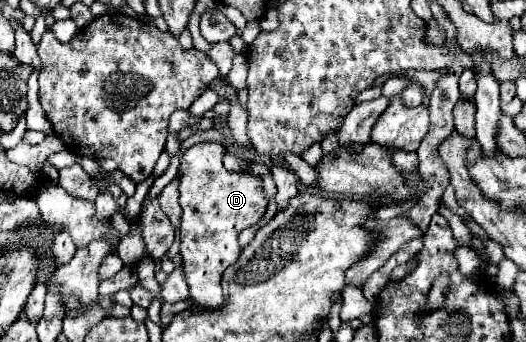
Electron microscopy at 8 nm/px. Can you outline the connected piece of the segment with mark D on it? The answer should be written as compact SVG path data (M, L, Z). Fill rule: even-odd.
M197 143L191 149L185 151L181 161L181 185L179 185L179 203L183 207L181 215L181 257L185 265L185 279L189 283L189 297L197 305L209 305L217 307L223 303L221 293L221 275L223 271L233 265L241 253L241 247L237 243L237 235L245 229L255 225L265 209L267 209L267 195L261 185L261 177L247 175L247 173L233 173L223 167L223 145L219 143ZM197 147L207 147L197 157Z

